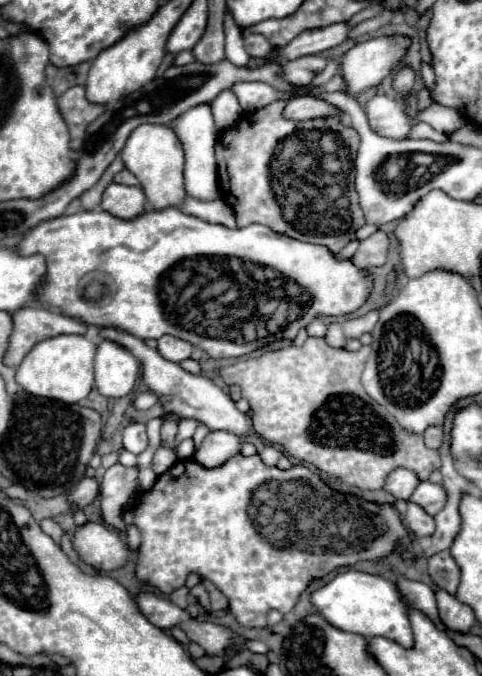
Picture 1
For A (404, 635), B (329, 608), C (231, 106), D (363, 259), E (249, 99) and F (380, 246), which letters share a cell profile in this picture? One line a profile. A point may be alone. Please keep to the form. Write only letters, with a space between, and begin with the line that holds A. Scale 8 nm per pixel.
A B
C
D F
E

